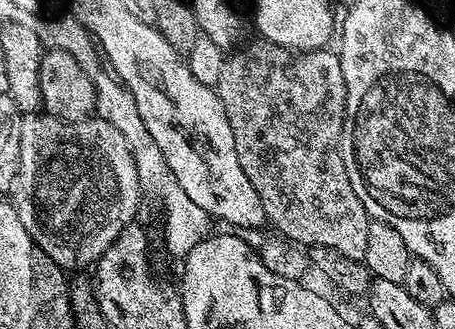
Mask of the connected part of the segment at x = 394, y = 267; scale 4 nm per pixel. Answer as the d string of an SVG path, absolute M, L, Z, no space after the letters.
M260 40L257 43L257 46L237 49L225 57L214 89L222 100L226 120L230 120L230 132L234 132L238 164L242 164L246 180L250 180L250 184L254 184L254 192L258 192L265 219L270 220L270 226L272 222L272 230L277 235L290 242L304 248L334 248L334 252L342 252L342 256L350 256L350 260L355 262L362 259L372 278L403 284L406 268L410 268L413 260L406 248L406 240L402 240L402 236L394 232L390 224L370 221L346 172L340 142L340 137L344 138L346 134L346 80L342 76L339 53L332 48L321 48L305 50L299 56L293 56L272 42Z

